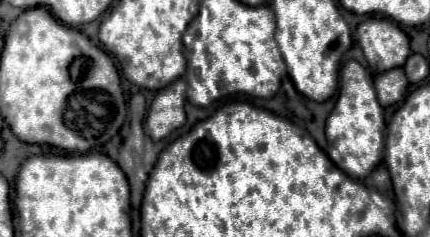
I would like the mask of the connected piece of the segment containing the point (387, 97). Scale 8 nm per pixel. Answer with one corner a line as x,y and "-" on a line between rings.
392,68
388,72
378,74
376,80
374,80
374,86
376,86
376,92
378,92
380,104
390,106
390,104
396,104
396,102
404,100
408,80
406,80
402,68

